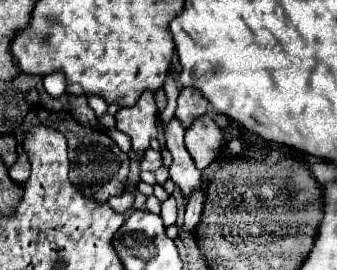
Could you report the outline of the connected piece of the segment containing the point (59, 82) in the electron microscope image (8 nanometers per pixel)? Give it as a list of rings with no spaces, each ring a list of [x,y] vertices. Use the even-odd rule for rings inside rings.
[[[51,72],[43,78],[43,86],[51,98],[61,98],[67,92],[67,82],[61,72]]]

